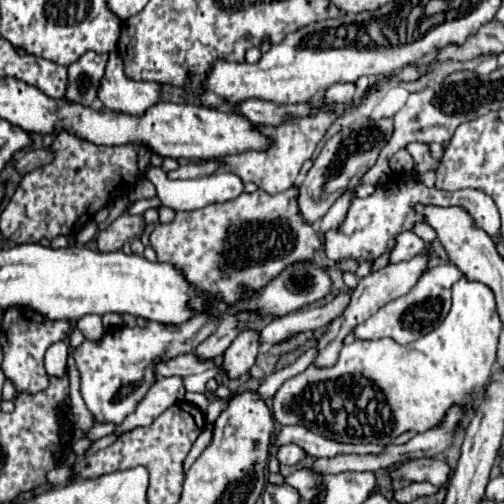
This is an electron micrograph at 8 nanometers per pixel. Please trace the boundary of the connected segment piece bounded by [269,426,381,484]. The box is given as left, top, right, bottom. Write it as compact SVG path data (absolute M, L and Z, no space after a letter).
M283 426L269 446L269 480L273 484L284 484L285 477L279 474L277 450L283 444L297 444L313 458L333 458L337 454L373 454L381 452L381 446L375 444L341 444L335 440L325 440L307 428L301 426Z

